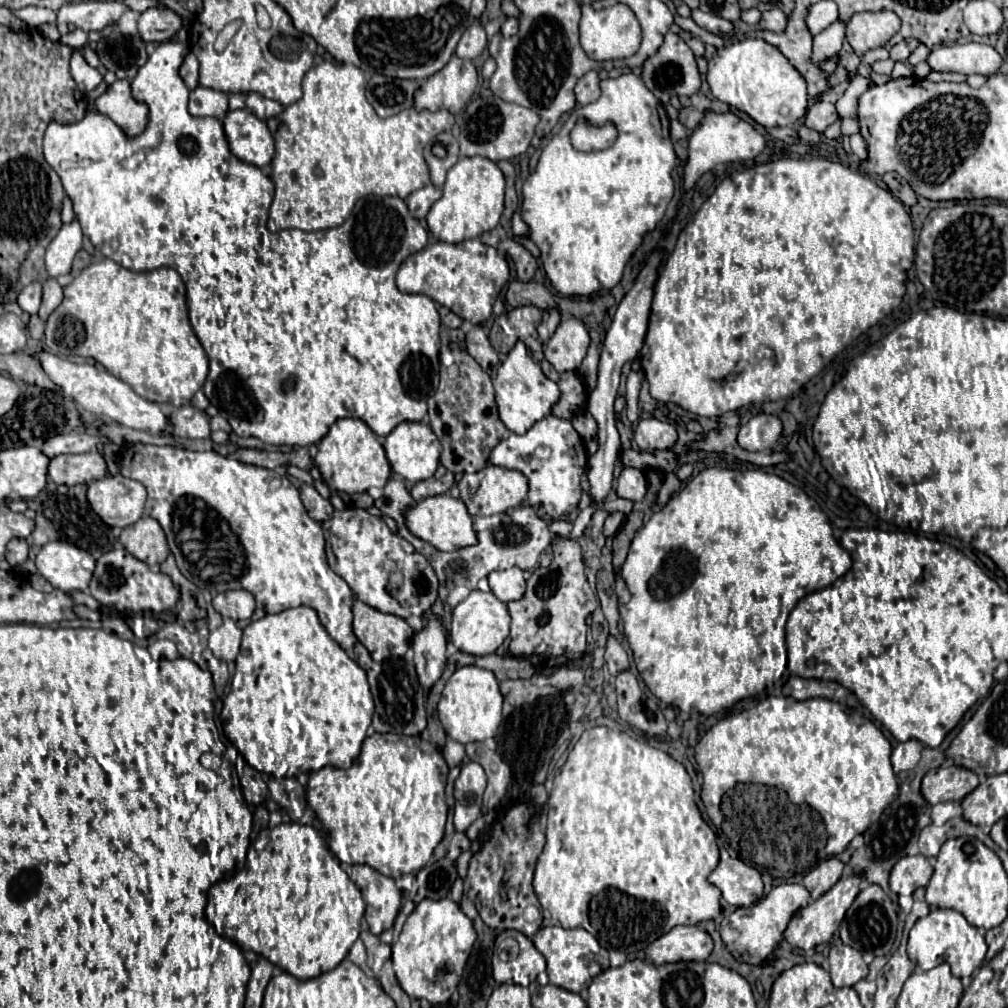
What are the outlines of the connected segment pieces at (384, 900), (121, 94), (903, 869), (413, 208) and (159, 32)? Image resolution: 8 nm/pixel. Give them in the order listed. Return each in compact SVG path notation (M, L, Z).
M354 865L351 880L360 889L366 901L366 921L374 935L388 931L402 907L402 893L394 885L394 879L384 877L368 865Z
M114 81L96 99L96 107L114 123L122 125L126 133L138 133L138 129L146 125L146 109L142 109L142 105L134 105L134 99L130 97L130 81Z
M902 857L890 875L890 889L898 895L912 895L918 887L926 887L932 877L932 865L926 857Z
M428 185L424 189L418 189L414 191L408 199L406 199L406 205L410 209L410 213L416 217L416 219L424 219L430 211L430 207L438 201L438 197L442 197L442 189L434 187L434 185Z
M152 7L140 15L138 31L144 41L170 41L184 25L182 15L168 7Z

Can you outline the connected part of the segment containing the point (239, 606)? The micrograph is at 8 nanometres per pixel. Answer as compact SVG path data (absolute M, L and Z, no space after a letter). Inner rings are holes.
M226 591L226 593L218 593L212 601L214 609L222 615L222 617L230 617L234 621L240 619L250 619L254 609L256 609L256 601L252 593L246 591Z

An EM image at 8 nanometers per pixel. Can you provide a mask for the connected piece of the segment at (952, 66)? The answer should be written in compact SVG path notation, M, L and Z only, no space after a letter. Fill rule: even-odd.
M964 43L950 47L936 47L930 51L926 63L932 71L954 71L954 73L980 73L994 75L1002 65L1002 57L990 45L980 43Z

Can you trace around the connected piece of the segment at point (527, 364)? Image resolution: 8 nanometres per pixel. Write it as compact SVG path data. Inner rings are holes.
M518 341L512 351L508 353L506 361L498 367L498 375L494 379L496 389L496 405L500 411L500 419L512 433L526 433L534 423L548 417L552 413L552 407L560 399L560 389L554 381L550 381L538 363L532 361L528 355L528 349L522 341Z

